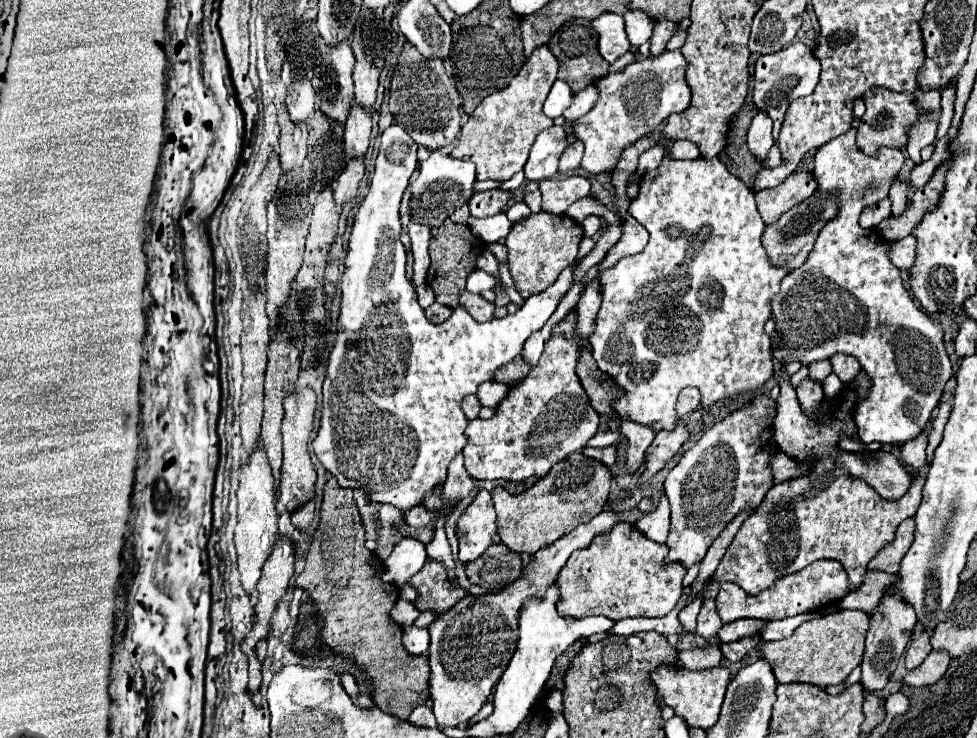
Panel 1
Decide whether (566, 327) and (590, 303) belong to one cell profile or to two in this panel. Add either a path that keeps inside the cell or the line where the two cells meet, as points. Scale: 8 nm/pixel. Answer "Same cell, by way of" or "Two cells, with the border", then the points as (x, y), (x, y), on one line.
Two cells, with the border (575, 308), (576, 313), (578, 314), (576, 333), (578, 333), (579, 339)

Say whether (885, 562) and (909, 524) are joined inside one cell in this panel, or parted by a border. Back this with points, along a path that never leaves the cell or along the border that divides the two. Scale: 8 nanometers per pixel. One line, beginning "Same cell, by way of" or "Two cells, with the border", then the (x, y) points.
Same cell, by way of (892, 559)

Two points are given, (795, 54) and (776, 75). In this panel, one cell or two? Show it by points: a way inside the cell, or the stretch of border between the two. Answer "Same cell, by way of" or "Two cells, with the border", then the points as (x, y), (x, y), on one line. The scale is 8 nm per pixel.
Same cell, by way of (784, 64), (782, 67)

